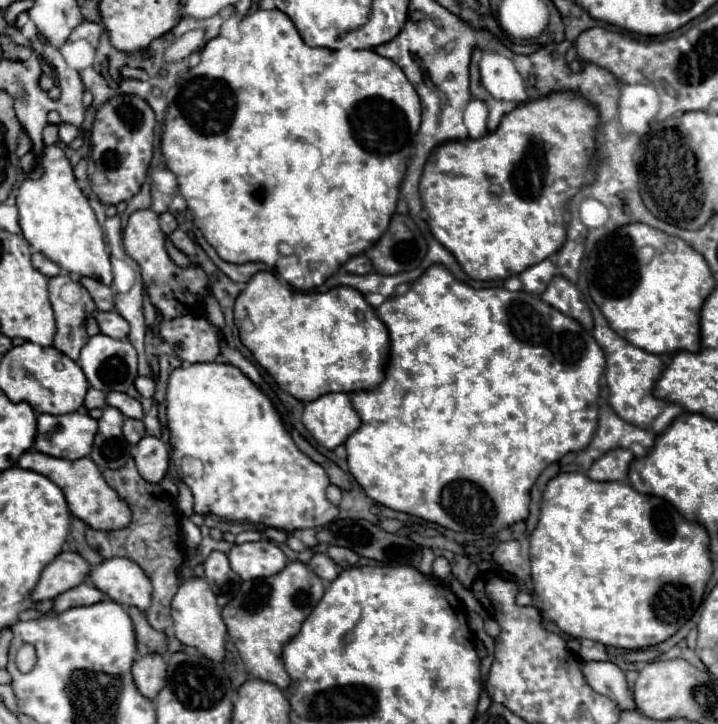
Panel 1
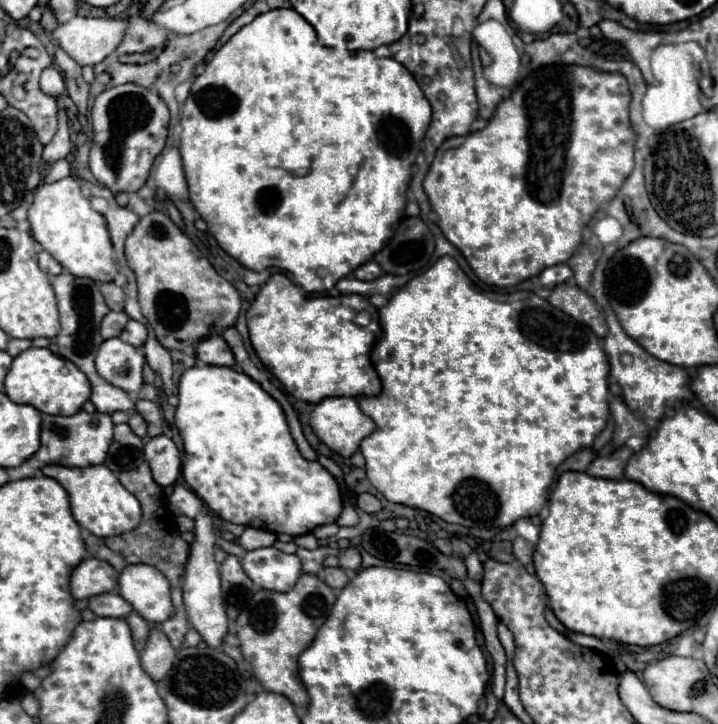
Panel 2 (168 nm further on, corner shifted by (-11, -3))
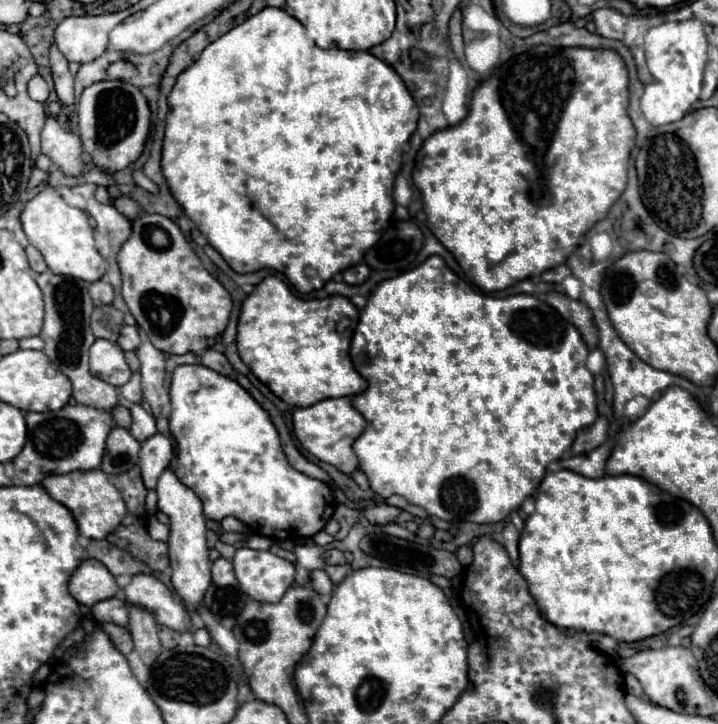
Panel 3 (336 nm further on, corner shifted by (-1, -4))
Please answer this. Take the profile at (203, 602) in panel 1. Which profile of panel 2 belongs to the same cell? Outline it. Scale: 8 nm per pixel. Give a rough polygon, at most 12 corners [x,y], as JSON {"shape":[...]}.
{"shape":[[175,485],[169,509],[195,519],[183,601],[213,649],[227,637],[213,519]]}

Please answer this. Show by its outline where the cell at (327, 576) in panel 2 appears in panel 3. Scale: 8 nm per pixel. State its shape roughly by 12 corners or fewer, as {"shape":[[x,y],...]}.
{"shape":[[323,570],[311,572],[309,584],[317,594],[331,594],[333,582]]}

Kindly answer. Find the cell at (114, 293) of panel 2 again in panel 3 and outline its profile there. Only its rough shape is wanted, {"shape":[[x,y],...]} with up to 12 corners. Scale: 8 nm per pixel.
{"shape":[[105,280],[89,284],[95,306],[113,302],[113,288]]}

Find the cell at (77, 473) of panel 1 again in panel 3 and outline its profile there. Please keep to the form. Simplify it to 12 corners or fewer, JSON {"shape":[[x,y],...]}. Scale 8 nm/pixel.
{"shape":[[103,470],[41,484],[75,516],[79,534],[107,538],[127,512]]}

